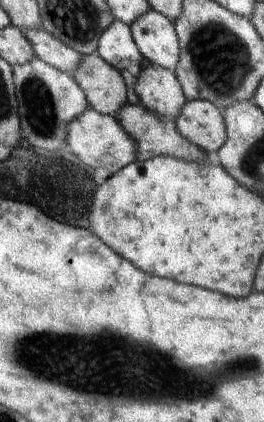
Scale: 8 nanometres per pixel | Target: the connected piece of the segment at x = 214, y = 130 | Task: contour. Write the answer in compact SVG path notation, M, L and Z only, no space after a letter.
M188 101L175 122L183 136L199 145L213 161L218 161L217 152L228 140L227 124L211 101Z

